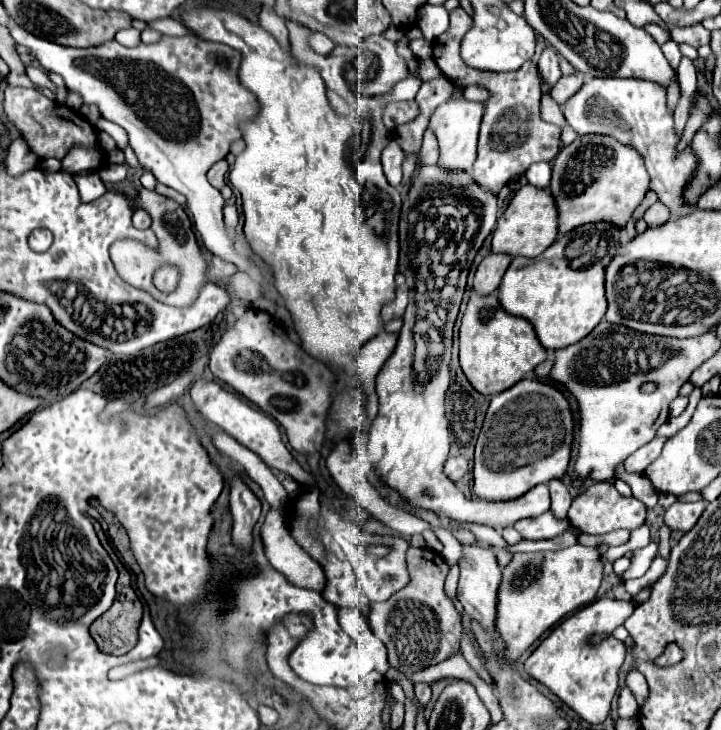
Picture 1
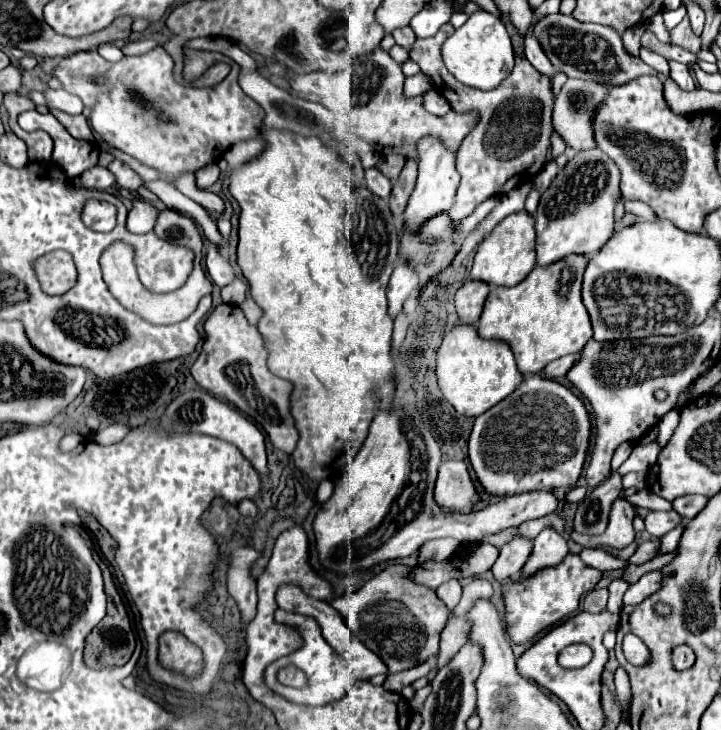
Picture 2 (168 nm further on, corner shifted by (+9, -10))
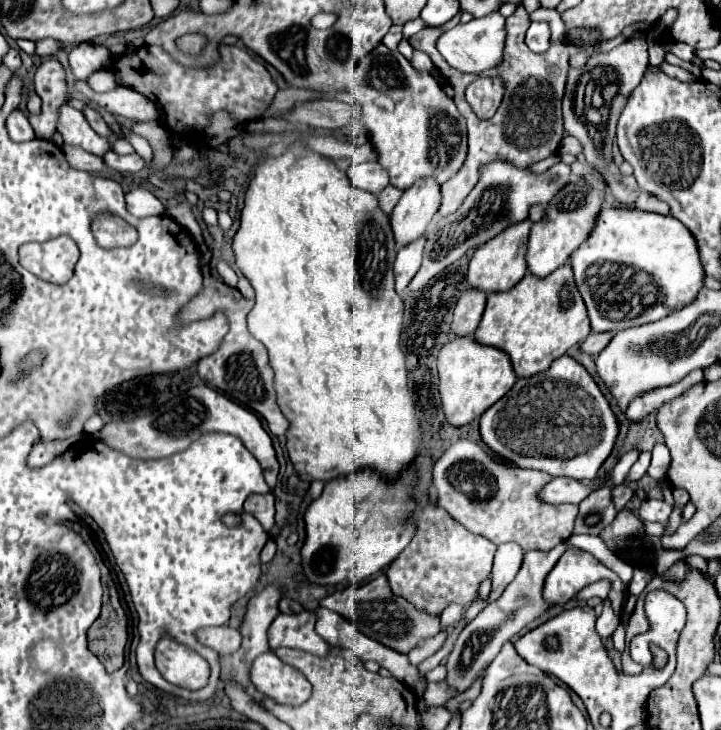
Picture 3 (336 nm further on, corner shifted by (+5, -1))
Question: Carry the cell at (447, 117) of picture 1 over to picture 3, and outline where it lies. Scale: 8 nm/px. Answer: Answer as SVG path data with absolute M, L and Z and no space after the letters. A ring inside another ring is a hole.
M421 177L409 189L405 189L391 213L391 227L395 231L399 249L425 233L427 225L437 215L439 205L441 185L431 177Z

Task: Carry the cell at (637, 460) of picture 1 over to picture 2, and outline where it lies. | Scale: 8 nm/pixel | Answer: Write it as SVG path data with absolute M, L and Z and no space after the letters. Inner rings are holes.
M613 472L603 484L593 488L593 492L587 494L579 502L577 512L575 512L573 530L579 534L589 534L589 536L603 534L607 528L611 506L621 496L621 492L623 492L621 476Z

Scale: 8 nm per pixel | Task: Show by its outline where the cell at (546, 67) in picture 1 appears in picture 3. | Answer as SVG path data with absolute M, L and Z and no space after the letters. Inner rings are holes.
M533 21L531 27L527 29L527 37L525 37L525 43L531 51L535 53L545 53L551 45L551 31L549 31L549 25L543 23L543 21Z

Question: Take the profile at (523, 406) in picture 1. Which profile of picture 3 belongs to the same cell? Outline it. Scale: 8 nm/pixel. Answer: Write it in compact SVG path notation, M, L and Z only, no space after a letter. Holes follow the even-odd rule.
M559 357L551 363L547 371L531 377L521 377L495 405L491 405L479 419L481 441L503 461L521 469L545 471L553 477L573 477L573 479L593 479L597 469L609 457L615 437L617 419L599 391L593 377L571 357Z

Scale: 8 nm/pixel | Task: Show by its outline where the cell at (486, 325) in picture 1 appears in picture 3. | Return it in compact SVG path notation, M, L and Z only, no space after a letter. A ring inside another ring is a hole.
M473 335L453 337L445 343L437 357L437 371L443 411L453 425L465 425L481 417L481 413L501 399L517 381L509 355L497 347L477 343Z

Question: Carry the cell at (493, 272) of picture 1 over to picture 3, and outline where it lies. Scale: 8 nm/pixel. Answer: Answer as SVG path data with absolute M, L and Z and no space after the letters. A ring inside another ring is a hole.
M475 287L463 289L463 293L457 301L457 307L455 307L453 323L451 323L451 331L455 335L463 337L463 335L475 333L475 329L481 321L483 309L485 309L485 299L487 299L487 293L481 289L475 289Z

